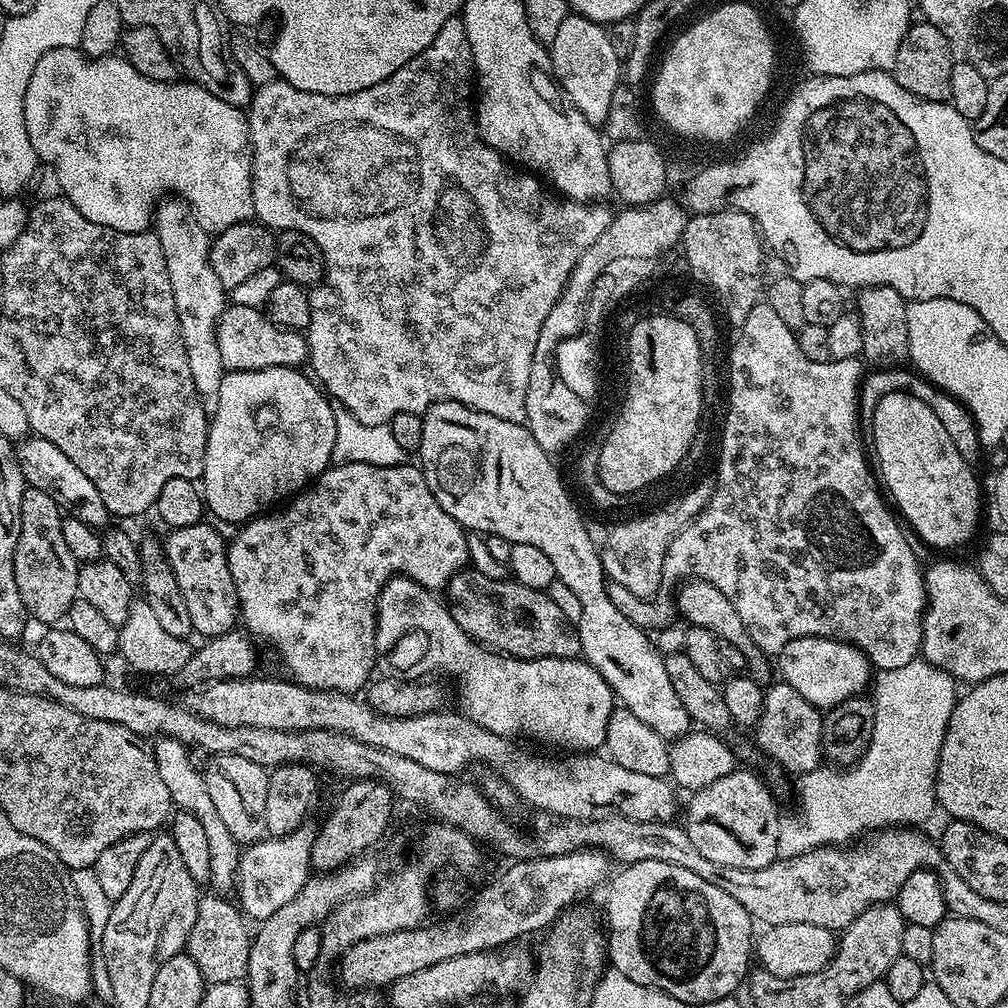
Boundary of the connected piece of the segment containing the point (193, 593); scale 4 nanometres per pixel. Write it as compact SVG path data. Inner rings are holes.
M208 522L174 528L167 534L168 540L163 541L164 557L170 570L174 570L174 578L178 578L178 590L182 590L193 633L200 638L211 638L233 631L238 624L240 599L230 574L225 537Z

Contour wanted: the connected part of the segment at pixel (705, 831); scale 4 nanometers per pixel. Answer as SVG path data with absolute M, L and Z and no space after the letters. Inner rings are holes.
M737 770L726 774L726 778L718 778L718 782L710 782L702 790L691 793L688 813L682 816L682 827L688 831L690 842L694 842L705 858L710 862L719 862L722 866L738 866L742 870L758 870L762 866L770 866L778 859L778 842L782 827L782 815L772 792L752 772Z

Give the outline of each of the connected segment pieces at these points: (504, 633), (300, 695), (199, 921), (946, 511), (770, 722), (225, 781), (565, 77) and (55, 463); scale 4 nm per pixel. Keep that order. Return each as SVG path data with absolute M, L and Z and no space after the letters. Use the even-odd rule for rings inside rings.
M468 566L450 578L446 603L454 622L458 622L476 643L491 651L514 656L517 660L579 657L580 640L573 621L564 617L559 602L548 595L552 594L522 586L511 578L486 578L486 574Z
M245 678L242 680L213 680L210 684L205 684L195 690L189 691L185 700L182 700L183 707L189 708L194 714L198 714L202 718L206 718L210 722L218 722L218 726L230 726L237 728L238 726L254 726L255 728L265 728L266 730L278 730L279 732L305 732L306 730L334 730L341 732L347 736L353 736L355 740L366 742L375 748L386 750L390 754L398 754L402 758L410 758L414 762L418 762L418 766L426 766L426 770L434 770L435 772L447 772L449 774L463 773L464 763L467 760L477 760L478 763L484 764L485 769L497 772L510 786L514 786L514 790L520 795L521 801L525 805L533 804L536 807L537 813L549 812L552 816L558 816L566 820L590 820L593 819L594 813L597 810L618 810L619 815L625 816L628 820L637 820L638 822L662 822L669 823L677 819L676 816L676 795L677 789L674 787L671 779L662 776L651 776L650 774L637 774L634 770L626 770L626 766L618 766L615 761L607 755L596 756L600 754L592 754L589 760L568 760L562 764L558 760L546 760L540 756L530 756L523 752L520 748L515 748L513 741L507 736L499 736L490 730L486 730L482 726L478 726L474 721L468 719L467 715L461 714L459 711L448 712L449 710L437 710L427 712L426 714L418 714L417 716L407 716L406 718L398 718L397 716L383 716L380 712L375 712L374 709L363 699L357 698L355 695L346 692L323 692L322 690L314 690L313 688L303 688L302 685L293 682L291 679L283 678L284 680L256 680L257 678Z
M220 894L201 895L198 902L198 918L194 918L194 926L190 926L188 947L190 958L194 958L194 966L202 974L208 984L218 982L241 982L247 977L250 962L250 928L244 925L246 916L233 901L228 901Z
M909 392L886 394L874 410L870 431L870 448L876 451L880 463L879 479L886 492L888 487L887 495L890 500L892 495L891 503L898 512L900 507L899 515L906 524L908 519L907 527L936 548L956 548L966 543L980 524L980 484L972 473L973 465L950 442L938 414Z
M776 683L765 689L762 714L754 729L754 742L759 751L761 749L784 769L801 776L812 772L821 763L823 753L821 734L824 718L819 709L816 709L789 684Z
M226 754L213 755L203 768L203 774L206 791L214 802L214 810L218 810L218 818L222 818L222 823L226 825L226 830L230 830L241 846L263 840L266 836L268 772L258 766L258 762L250 762L250 758Z
M569 14L550 45L550 55L556 83L563 88L570 102L582 110L582 118L591 124L603 125L610 110L610 97L622 84L622 60L610 46L607 27L585 16Z
M35 434L29 435L19 445L18 459L27 487L50 494L50 498L54 498L68 516L86 522L91 528L100 530L105 527L103 524L110 520L110 514L106 510L106 502L102 502L102 494L98 494L98 486L94 486L94 482L90 482L90 478L86 478L86 474L82 474L82 470L78 470L78 466L74 466L58 446L54 446L54 442L46 442Z

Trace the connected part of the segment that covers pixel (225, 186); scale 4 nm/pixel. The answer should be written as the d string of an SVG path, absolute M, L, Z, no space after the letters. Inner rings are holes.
M79 47L50 50L38 58L38 66L34 66L34 74L30 74L30 86L26 86L24 99L24 117L26 118L26 134L30 134L30 146L34 146L37 161L52 167L56 180L60 183L59 191L64 199L69 200L78 211L90 222L98 222L98 226L107 226L119 232L146 232L153 227L154 213L157 204L169 194L175 194L192 209L196 221L210 234L225 232L235 224L246 224L254 216L254 194L252 193L252 146L248 143L248 118L241 109L230 106L230 102L222 102L210 90L200 87L195 82L158 82L138 74L134 66L123 55L113 54L93 58L85 56Z

